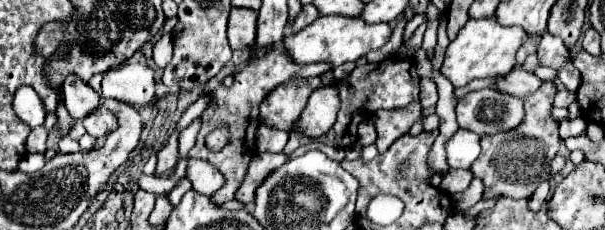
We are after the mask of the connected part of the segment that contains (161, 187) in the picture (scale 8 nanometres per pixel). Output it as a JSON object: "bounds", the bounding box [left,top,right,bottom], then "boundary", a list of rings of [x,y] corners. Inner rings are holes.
{"bounds":[139,158,187,194],"boundary":[[[179,158],[179,164],[177,164],[177,170],[171,178],[165,178],[165,176],[145,176],[141,174],[139,176],[139,188],[147,190],[147,192],[153,192],[153,194],[167,194],[187,172],[187,160],[185,158]]]}

